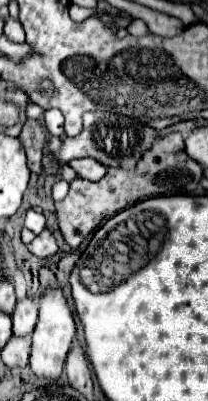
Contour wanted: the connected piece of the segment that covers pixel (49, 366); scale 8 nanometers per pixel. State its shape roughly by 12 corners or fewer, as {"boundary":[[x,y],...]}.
{"boundary":[[61,287],[41,295],[29,359],[33,373],[59,379],[75,337]]}

